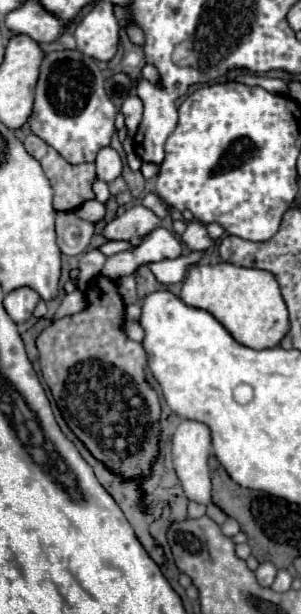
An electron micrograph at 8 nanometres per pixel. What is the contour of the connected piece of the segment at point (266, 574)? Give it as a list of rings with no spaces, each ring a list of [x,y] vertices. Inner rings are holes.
[[[260,563],[260,567],[256,569],[256,579],[260,581],[260,585],[264,587],[270,587],[274,577],[276,577],[276,565],[274,563]]]

